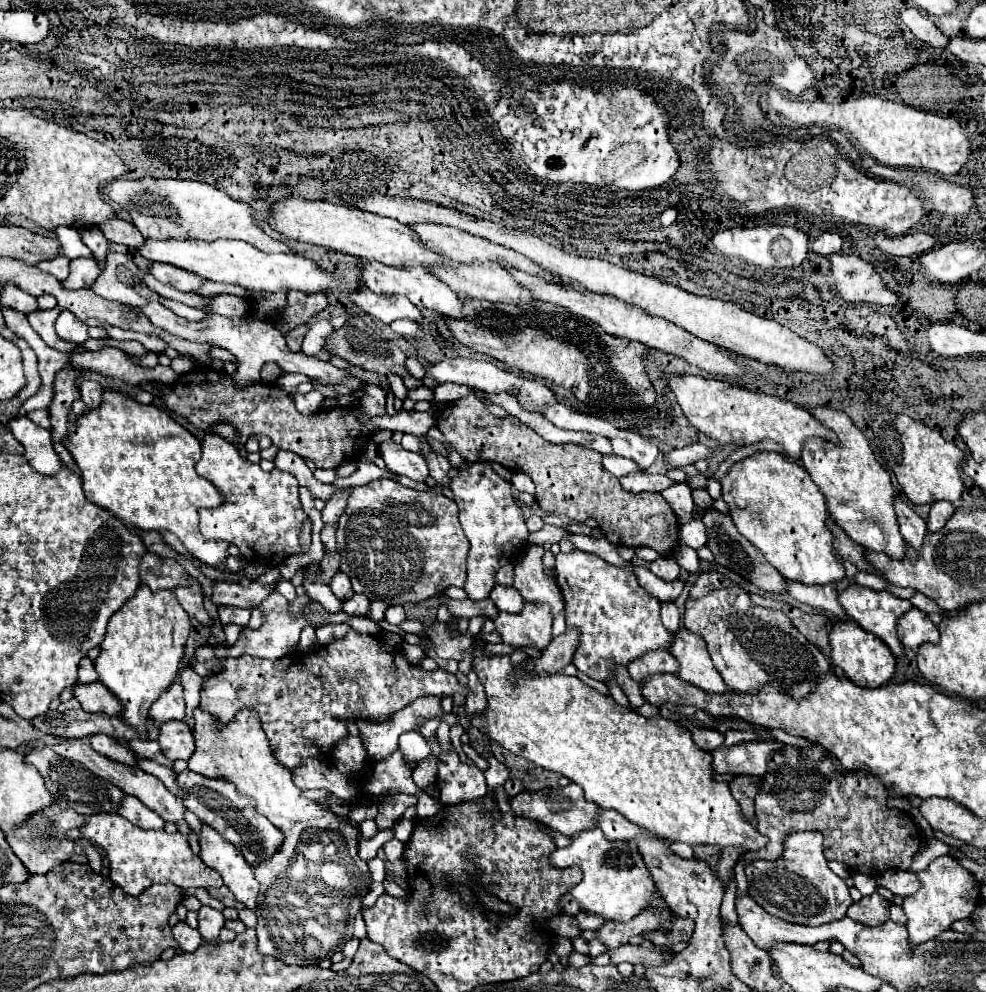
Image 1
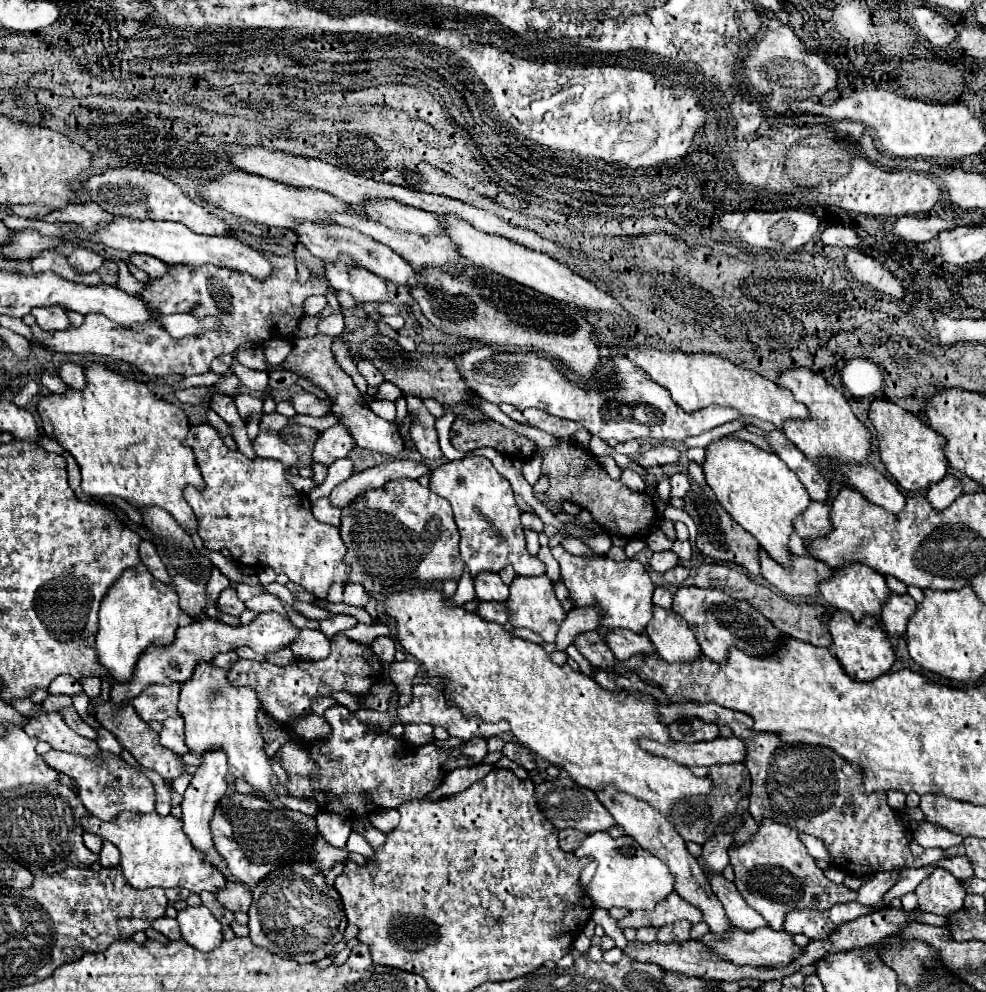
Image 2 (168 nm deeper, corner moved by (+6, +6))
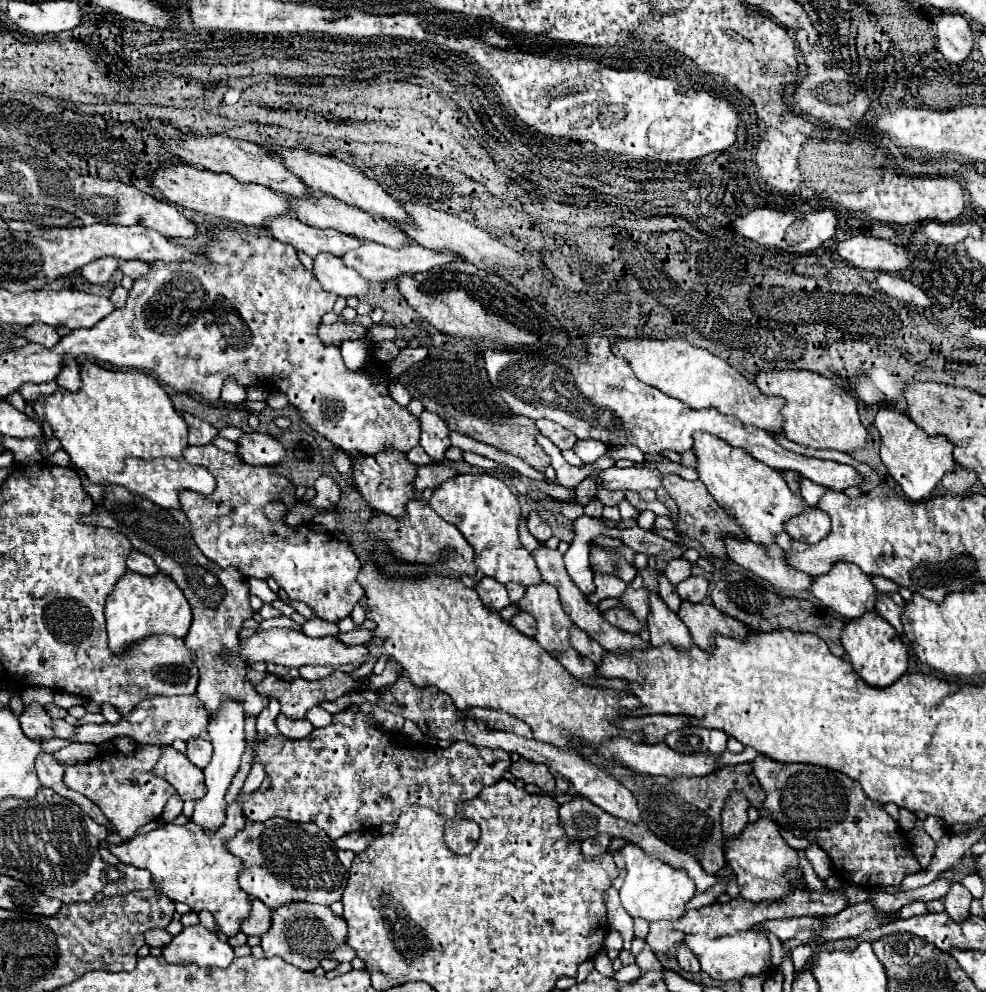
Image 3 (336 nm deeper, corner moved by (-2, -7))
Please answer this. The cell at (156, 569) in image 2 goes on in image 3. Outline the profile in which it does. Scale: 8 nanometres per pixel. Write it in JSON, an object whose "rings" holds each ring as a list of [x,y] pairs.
{"rings":[[[136,549],[130,553],[126,565],[128,565],[130,571],[136,571],[136,573],[142,573],[142,575],[148,575],[148,577],[152,577],[152,575],[158,573],[156,563],[148,555],[144,555],[144,553],[136,551]]]}

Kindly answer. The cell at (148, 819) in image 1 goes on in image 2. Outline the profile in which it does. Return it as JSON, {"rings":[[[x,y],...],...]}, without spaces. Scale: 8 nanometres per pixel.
{"rings":[[[50,750],[44,754],[44,760],[50,768],[68,774],[70,778],[74,778],[80,786],[78,796],[82,800],[82,804],[100,820],[108,822],[114,820],[120,812],[124,810],[132,810],[132,812],[154,812],[154,786],[148,780],[148,776],[144,776],[140,770],[128,766],[120,756],[112,754],[112,752],[100,752],[98,760],[80,756],[80,754],[68,754],[68,752],[58,752],[58,750]]]}

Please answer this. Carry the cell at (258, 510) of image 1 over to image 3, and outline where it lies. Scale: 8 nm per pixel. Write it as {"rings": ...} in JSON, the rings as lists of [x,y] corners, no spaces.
{"rings":[[[212,443],[186,447],[184,457],[194,465],[204,465],[216,479],[216,489],[208,497],[180,493],[194,541],[210,561],[222,569],[236,567],[244,577],[274,577],[290,599],[304,601],[320,619],[340,621],[352,613],[352,607],[364,597],[364,589],[358,583],[362,565],[352,547],[328,533],[312,531],[308,523],[292,527],[284,519],[270,521],[264,513],[268,503],[282,501],[280,493],[290,485],[286,477],[272,473],[270,467],[252,467]]]}

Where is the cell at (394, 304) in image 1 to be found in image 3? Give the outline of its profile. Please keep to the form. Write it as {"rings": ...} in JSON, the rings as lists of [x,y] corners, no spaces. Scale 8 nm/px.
{"rings":[[[320,253],[314,259],[314,277],[326,291],[340,297],[366,297],[370,293],[370,283],[360,277],[354,269],[348,269],[340,257]]]}

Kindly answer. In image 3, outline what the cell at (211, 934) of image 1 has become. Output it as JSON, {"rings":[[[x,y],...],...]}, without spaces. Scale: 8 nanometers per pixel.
{"rings":[[[190,925],[178,933],[168,947],[162,949],[168,961],[194,961],[200,967],[228,967],[234,951],[228,941],[220,941],[216,933],[206,927]]]}

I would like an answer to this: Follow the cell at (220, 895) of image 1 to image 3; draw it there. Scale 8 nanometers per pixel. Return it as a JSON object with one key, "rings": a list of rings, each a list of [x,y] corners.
{"rings":[[[252,899],[252,905],[250,905],[250,915],[242,921],[242,933],[246,935],[262,935],[264,931],[268,931],[270,927],[270,921],[272,921],[272,915],[270,915],[270,909],[258,901],[258,899]]]}

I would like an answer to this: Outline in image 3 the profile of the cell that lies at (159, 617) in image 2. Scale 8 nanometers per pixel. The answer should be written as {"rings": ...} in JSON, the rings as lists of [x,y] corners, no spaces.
{"rings":[[[128,571],[116,583],[114,591],[106,599],[106,629],[108,629],[108,647],[110,653],[120,655],[130,649],[136,641],[142,641],[152,635],[174,635],[186,637],[190,629],[192,613],[184,593],[170,581],[170,577],[158,573],[154,577],[144,577]]]}

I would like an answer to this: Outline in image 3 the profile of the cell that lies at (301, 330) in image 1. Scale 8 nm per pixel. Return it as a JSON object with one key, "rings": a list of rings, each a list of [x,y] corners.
{"rings":[[[336,321],[332,325],[320,325],[318,327],[318,337],[320,341],[324,341],[326,345],[336,345],[340,347],[346,339],[360,339],[366,337],[366,329],[358,323],[344,323],[344,321]]]}

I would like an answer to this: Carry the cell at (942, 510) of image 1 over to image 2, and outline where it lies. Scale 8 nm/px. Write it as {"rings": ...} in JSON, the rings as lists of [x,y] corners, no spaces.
{"rings":[[[946,474],[944,480],[932,484],[932,488],[928,488],[928,500],[932,504],[932,508],[944,510],[948,508],[958,496],[962,494],[962,484],[958,478],[954,478],[952,474]]]}

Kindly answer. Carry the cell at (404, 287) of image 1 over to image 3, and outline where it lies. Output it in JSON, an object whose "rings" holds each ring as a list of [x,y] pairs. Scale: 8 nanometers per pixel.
{"rings":[[[276,217],[268,221],[268,231],[272,237],[276,237],[282,243],[290,243],[296,251],[306,253],[308,257],[316,257],[320,251],[322,253],[332,253],[338,257],[344,257],[344,253],[356,249],[362,245],[360,239],[342,235],[332,229],[318,229],[318,227],[308,227],[306,223],[298,221],[296,217]]]}

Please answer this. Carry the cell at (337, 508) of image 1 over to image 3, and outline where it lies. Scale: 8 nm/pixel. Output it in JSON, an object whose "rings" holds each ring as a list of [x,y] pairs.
{"rings":[[[432,463],[432,465],[422,465],[418,467],[416,479],[412,481],[412,487],[416,493],[422,493],[424,489],[436,489],[440,483],[444,483],[446,479],[454,477],[456,469],[446,467],[442,463]]]}

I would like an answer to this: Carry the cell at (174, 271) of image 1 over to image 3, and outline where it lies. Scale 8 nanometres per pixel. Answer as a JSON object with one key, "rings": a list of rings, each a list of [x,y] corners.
{"rings":[[[120,261],[120,271],[132,279],[140,279],[148,273],[150,265],[144,261]]]}

